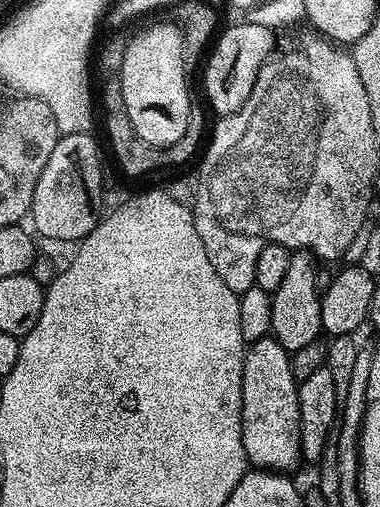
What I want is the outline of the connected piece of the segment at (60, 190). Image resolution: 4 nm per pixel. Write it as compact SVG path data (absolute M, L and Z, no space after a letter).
M70 132L61 135L54 146L33 194L30 220L32 218L31 227L37 237L79 242L98 223L104 176L100 173L100 152L92 138L86 132Z

